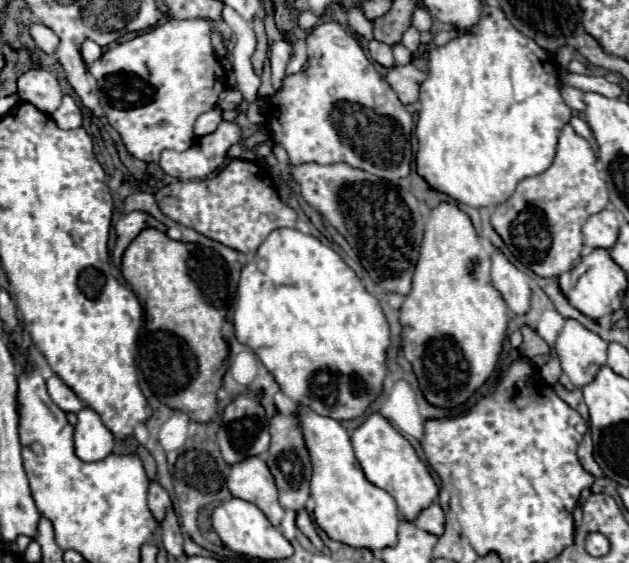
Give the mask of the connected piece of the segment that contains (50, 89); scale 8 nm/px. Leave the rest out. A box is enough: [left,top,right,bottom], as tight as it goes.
[18,69,62,115]

